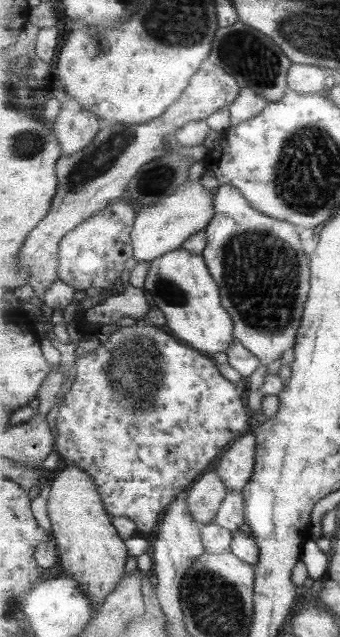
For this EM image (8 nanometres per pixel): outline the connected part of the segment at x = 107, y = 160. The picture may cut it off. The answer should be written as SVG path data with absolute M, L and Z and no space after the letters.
M205 66L191 78L185 93L161 117L146 124L105 123L90 146L76 154L60 157L57 162L58 188L50 214L26 240L18 260L24 270L29 270L28 284L36 290L36 294L44 298L50 286L59 280L59 246L70 231L108 208L112 201L122 198L130 179L138 174L142 166L168 153L178 129L189 122L206 120L222 108L231 107L240 94L240 83L232 74L216 66Z

